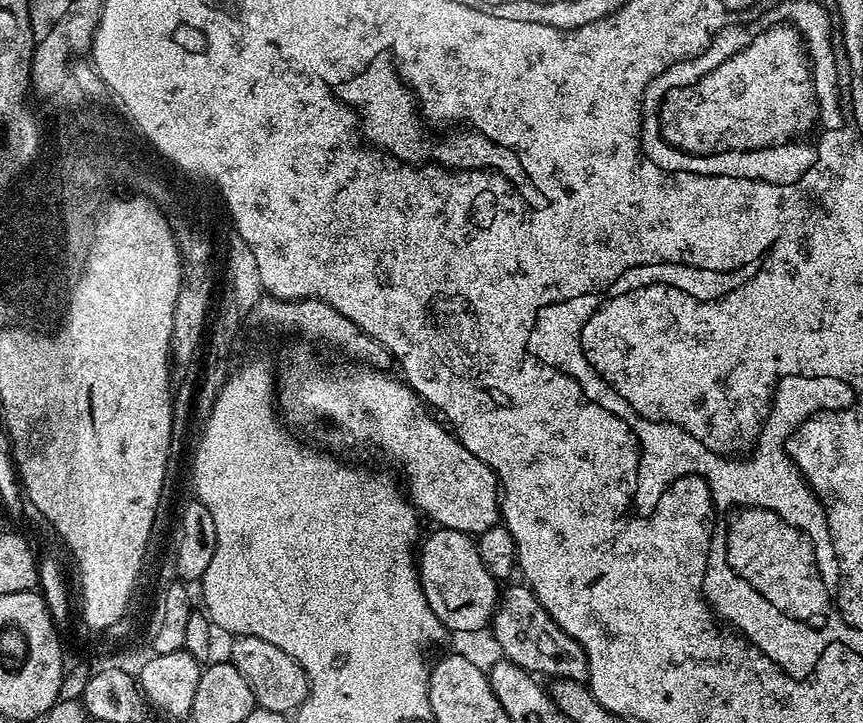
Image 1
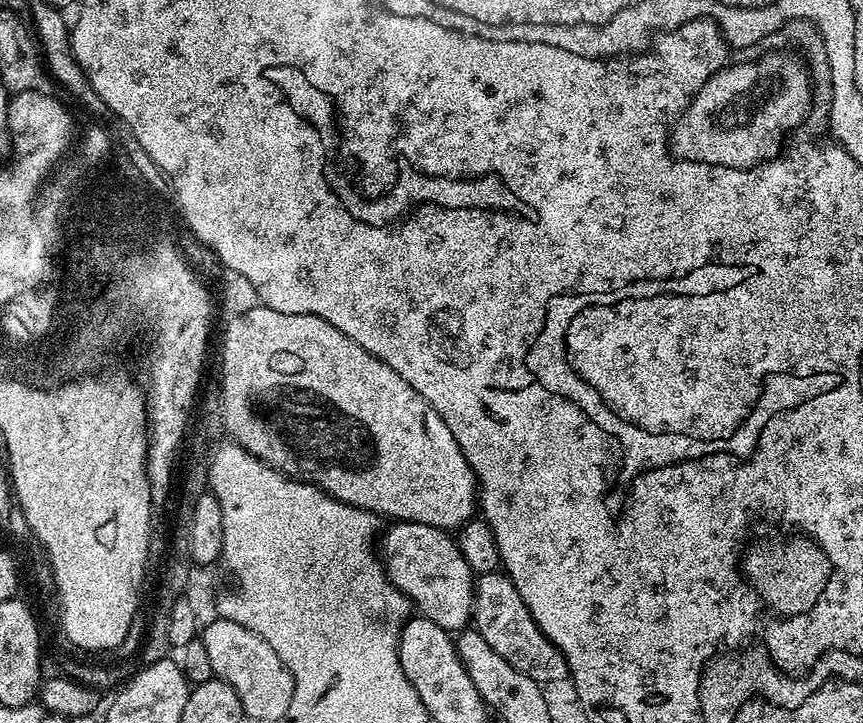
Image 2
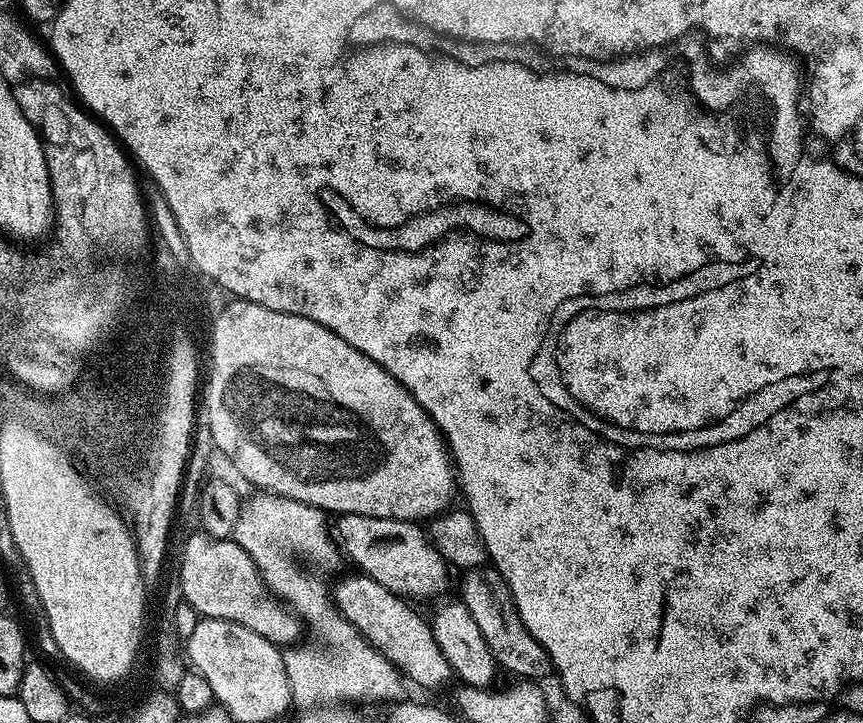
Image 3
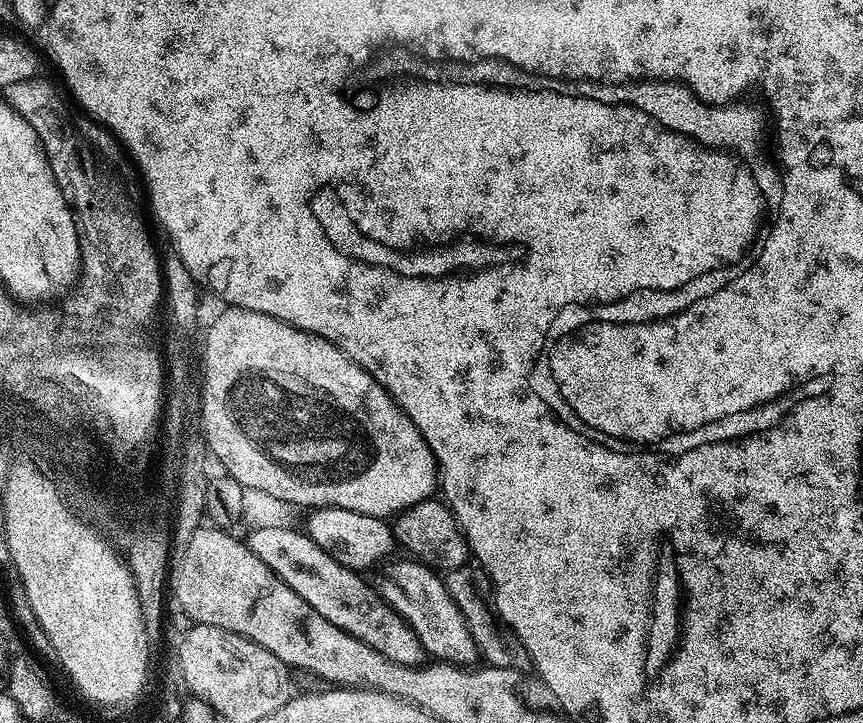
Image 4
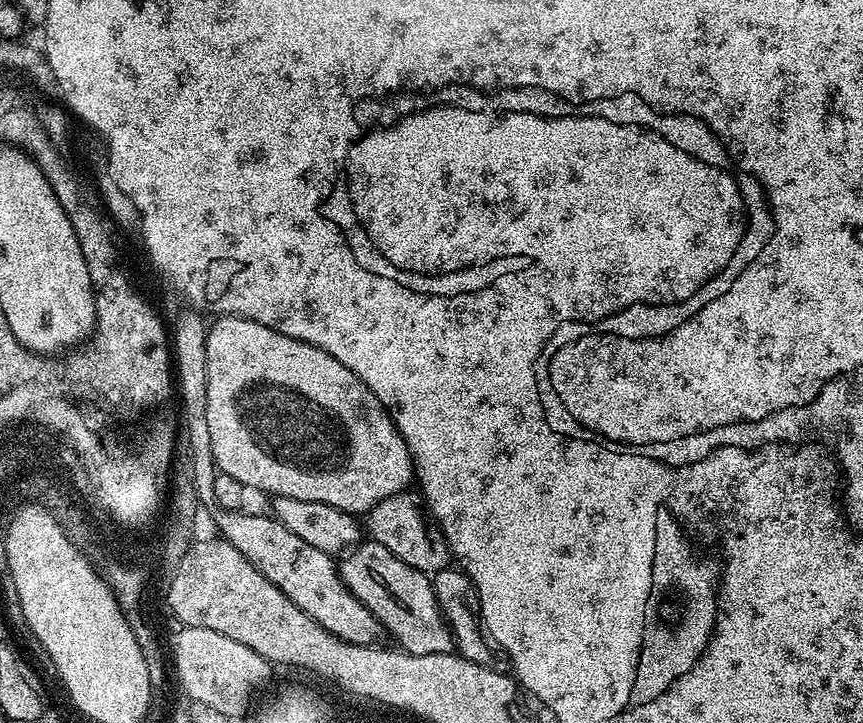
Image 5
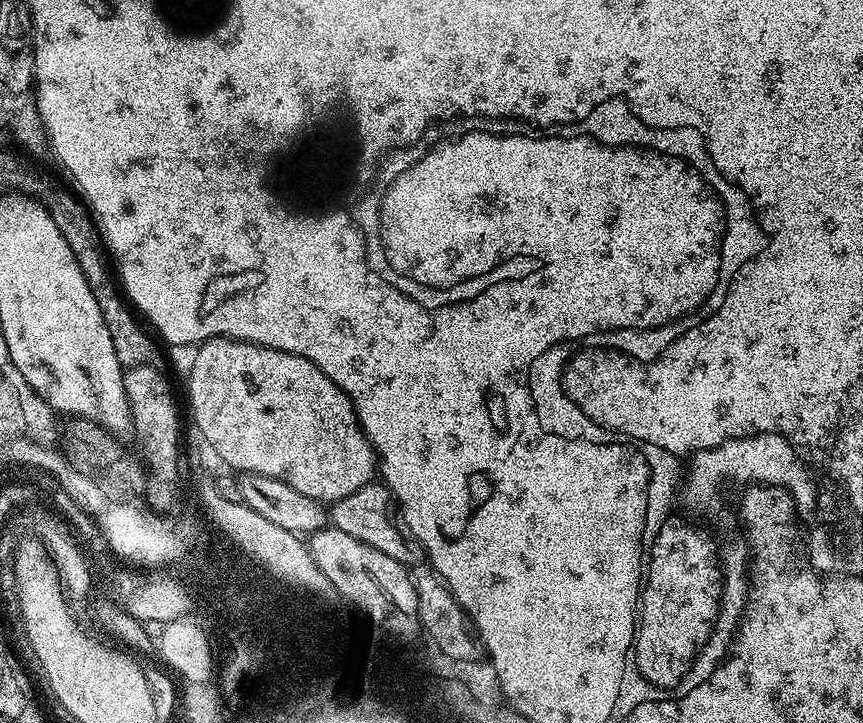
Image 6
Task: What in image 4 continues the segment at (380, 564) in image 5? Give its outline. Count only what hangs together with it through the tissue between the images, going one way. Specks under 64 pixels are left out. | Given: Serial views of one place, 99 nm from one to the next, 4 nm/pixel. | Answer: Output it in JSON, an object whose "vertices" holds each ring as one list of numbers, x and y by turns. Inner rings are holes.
{"vertices":[[403,559,393,568,386,569,378,583,384,601,412,627,418,642,433,661,457,666,475,665,478,660,476,643,466,626,466,618,462,618,462,610,458,610,454,598,450,598,443,579,417,559]]}

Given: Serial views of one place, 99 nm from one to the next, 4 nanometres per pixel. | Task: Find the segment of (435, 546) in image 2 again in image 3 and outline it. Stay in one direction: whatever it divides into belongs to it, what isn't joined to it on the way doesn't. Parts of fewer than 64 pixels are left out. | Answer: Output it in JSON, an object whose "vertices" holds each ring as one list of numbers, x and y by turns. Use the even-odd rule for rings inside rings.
{"vertices":[[344,514,335,521,334,532,338,537,339,547,343,553,357,564,359,571,365,576,374,578,378,586,386,586,395,596,403,596,409,601,432,600,440,596,448,588,448,572,450,565,419,523,410,520,391,520,390,518,374,518,362,514]]}

